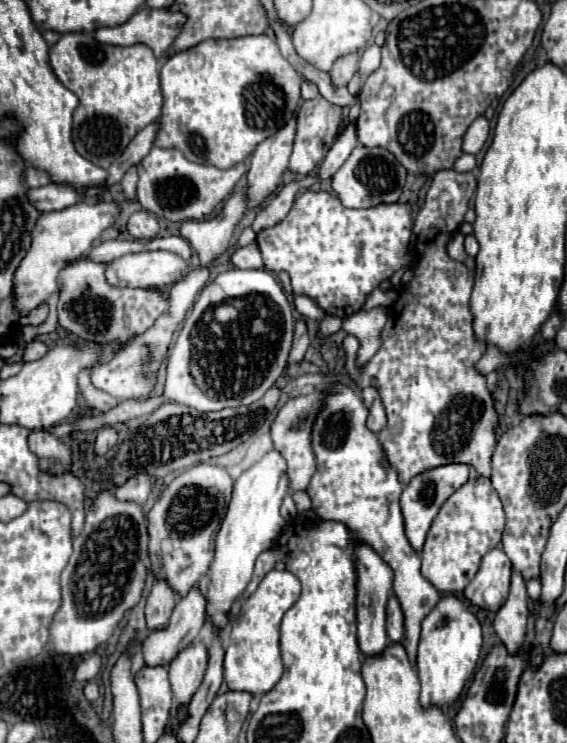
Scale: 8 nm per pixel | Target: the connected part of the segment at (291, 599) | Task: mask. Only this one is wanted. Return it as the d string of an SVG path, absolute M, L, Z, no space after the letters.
M270 571L258 589L242 603L236 621L230 627L230 639L224 657L224 681L230 691L262 695L274 689L284 673L280 653L280 623L286 611L300 597L300 581L290 571Z

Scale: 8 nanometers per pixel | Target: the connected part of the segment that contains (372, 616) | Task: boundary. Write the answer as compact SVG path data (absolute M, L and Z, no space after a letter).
M362 545L356 549L356 569L358 569L358 597L356 597L358 645L364 657L378 657L388 649L386 601L392 589L392 569L368 545Z

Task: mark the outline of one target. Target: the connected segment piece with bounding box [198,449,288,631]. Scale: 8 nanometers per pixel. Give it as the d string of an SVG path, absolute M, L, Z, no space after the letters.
M276 449L268 451L258 463L248 467L234 483L226 517L216 535L214 561L210 563L208 573L198 581L200 591L208 597L208 619L214 623L218 631L228 623L226 613L232 609L238 595L246 589L254 571L256 557L262 551L276 545L282 533L284 519L280 517L280 505L286 493L288 493L286 461Z

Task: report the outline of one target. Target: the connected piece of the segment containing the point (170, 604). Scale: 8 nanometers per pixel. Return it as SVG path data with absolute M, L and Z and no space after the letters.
M154 581L152 593L146 601L146 625L150 631L160 631L168 627L170 615L174 611L176 599L166 581Z

